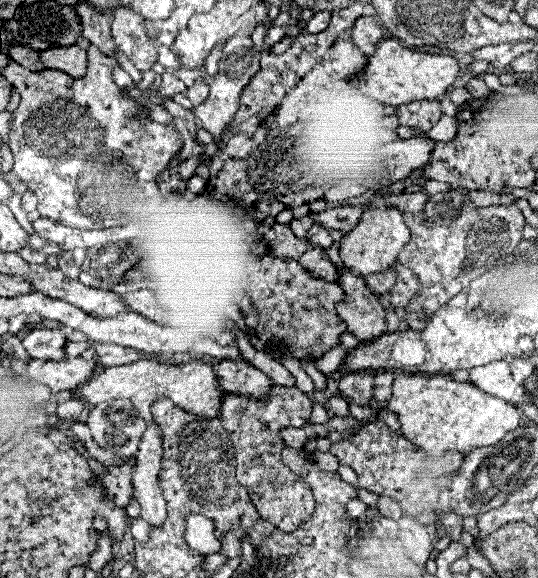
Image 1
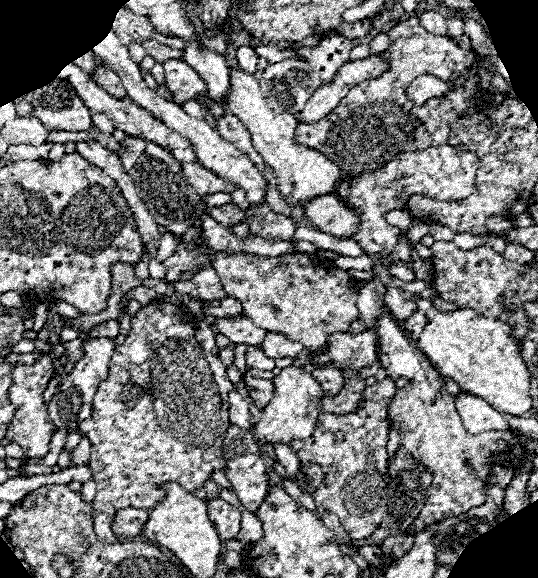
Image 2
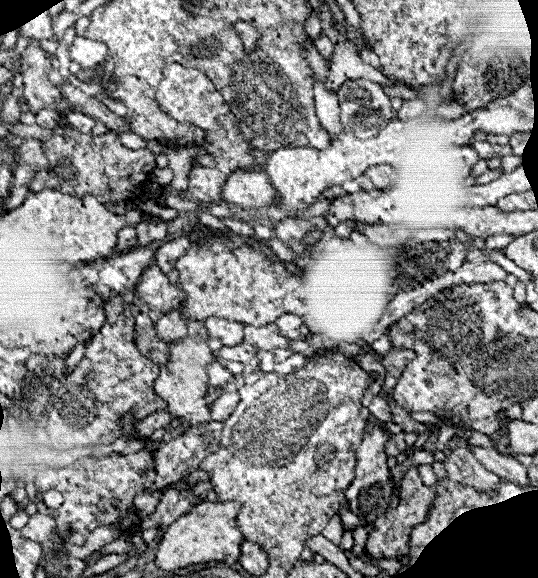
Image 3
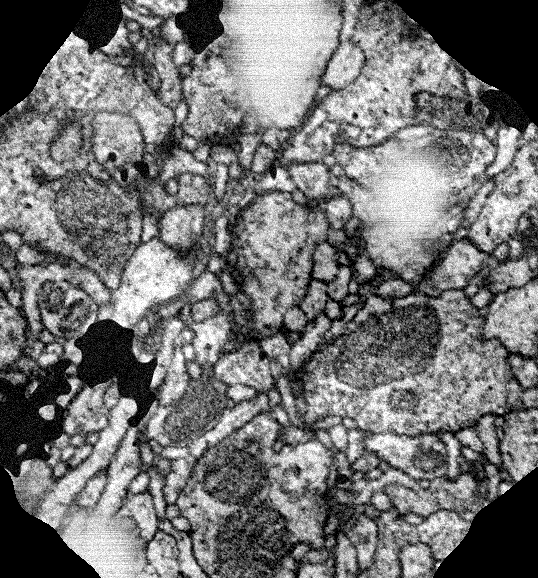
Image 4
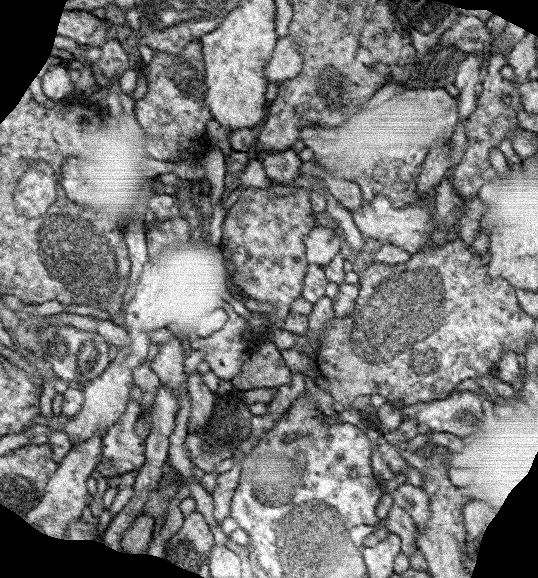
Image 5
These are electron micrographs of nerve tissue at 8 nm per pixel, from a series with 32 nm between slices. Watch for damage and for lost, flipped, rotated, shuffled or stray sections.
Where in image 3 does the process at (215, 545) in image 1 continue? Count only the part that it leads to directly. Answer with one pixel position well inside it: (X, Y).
(250, 35)

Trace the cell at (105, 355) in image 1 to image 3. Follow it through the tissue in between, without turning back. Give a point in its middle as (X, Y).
(382, 176)

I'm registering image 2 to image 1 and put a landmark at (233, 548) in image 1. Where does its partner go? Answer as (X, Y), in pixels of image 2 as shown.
(455, 105)

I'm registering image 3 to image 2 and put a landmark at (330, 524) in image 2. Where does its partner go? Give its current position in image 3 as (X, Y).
(88, 452)

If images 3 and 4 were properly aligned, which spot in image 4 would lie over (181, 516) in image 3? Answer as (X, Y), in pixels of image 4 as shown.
(512, 292)

